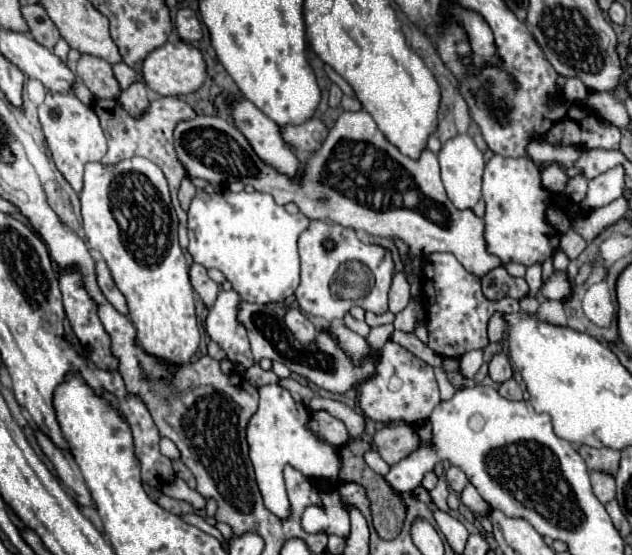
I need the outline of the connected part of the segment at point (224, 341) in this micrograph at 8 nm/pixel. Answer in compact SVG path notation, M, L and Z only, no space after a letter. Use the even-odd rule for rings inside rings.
M221 291L215 305L209 309L205 329L209 337L221 345L227 357L239 363L239 369L249 369L255 361L249 349L249 339L243 323L239 321L241 297L237 291Z

